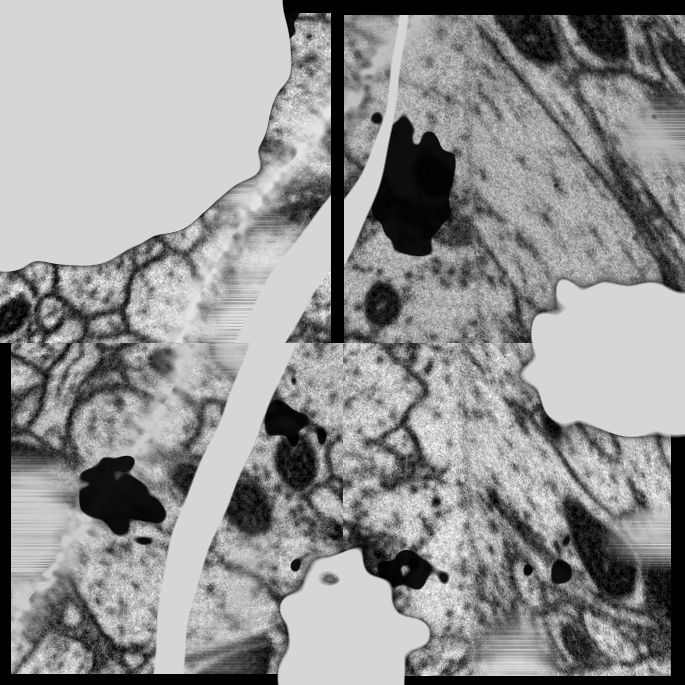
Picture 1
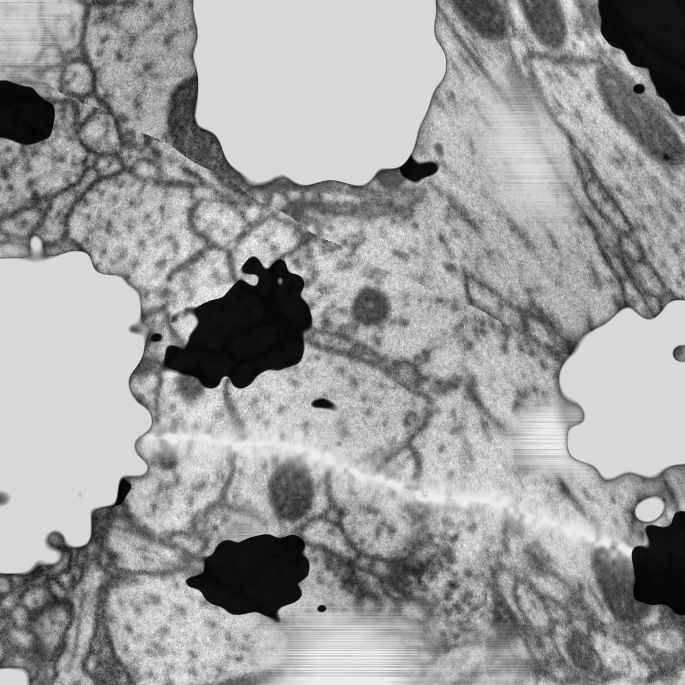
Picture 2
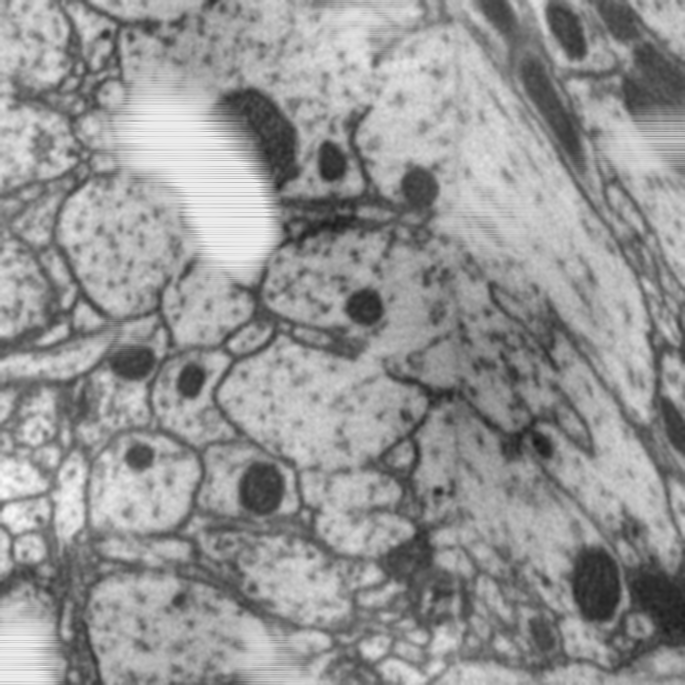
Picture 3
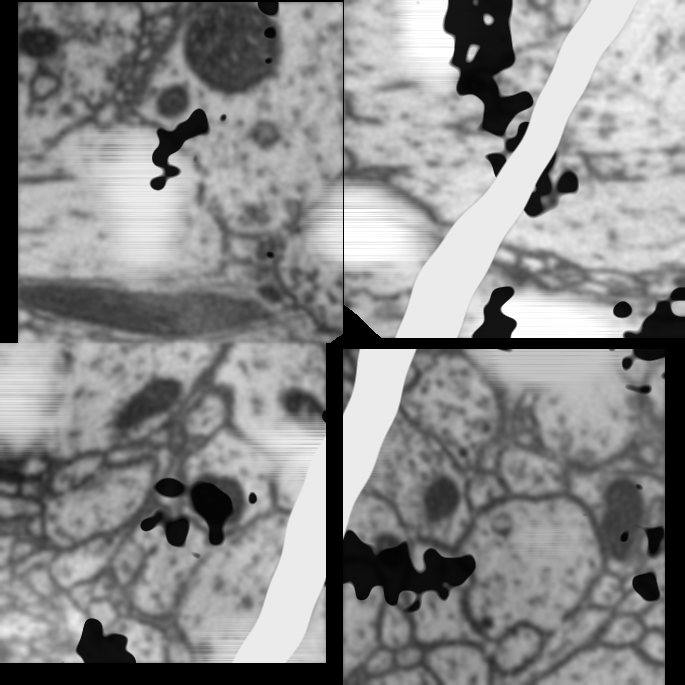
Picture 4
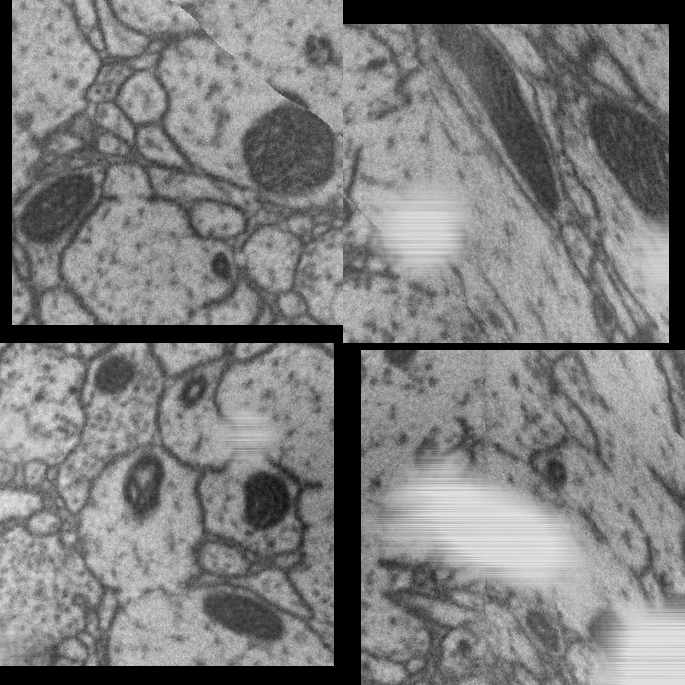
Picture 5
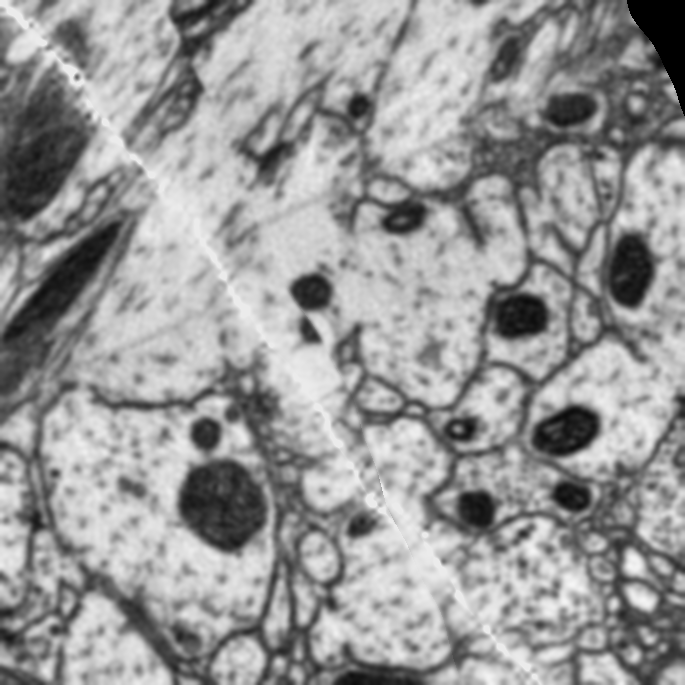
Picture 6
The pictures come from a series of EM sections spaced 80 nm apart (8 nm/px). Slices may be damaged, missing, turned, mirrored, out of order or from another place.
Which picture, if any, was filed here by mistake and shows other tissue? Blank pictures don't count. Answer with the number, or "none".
none

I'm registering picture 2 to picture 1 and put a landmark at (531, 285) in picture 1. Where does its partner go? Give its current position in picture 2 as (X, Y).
(479, 262)

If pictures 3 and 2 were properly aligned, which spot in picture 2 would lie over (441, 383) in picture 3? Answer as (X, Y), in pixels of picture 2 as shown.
(448, 390)

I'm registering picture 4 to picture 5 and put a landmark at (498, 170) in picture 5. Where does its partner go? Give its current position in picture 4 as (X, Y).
(84, 265)

